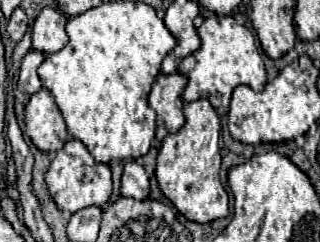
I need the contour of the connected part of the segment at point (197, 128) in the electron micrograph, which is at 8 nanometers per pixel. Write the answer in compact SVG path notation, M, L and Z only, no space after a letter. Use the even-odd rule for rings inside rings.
M207 99L185 103L185 125L177 133L169 133L163 139L163 147L157 155L157 181L167 199L183 213L189 221L211 223L229 213L229 199L219 181L221 151L221 119Z

